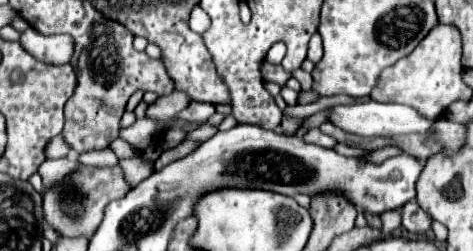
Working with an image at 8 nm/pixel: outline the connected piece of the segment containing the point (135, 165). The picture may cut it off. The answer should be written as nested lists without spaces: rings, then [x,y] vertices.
[[[130,157],[130,159],[120,159],[120,167],[124,169],[126,179],[132,185],[138,185],[142,179],[146,179],[154,171],[154,163],[144,165],[142,157]]]

